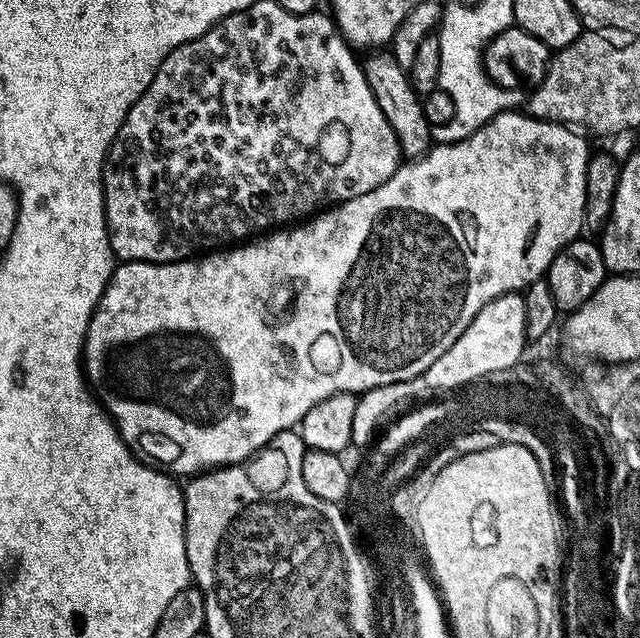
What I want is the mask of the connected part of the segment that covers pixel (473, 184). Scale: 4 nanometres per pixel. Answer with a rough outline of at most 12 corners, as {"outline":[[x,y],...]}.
{"outline":[[522,111],[249,243],[115,268],[135,457],[237,465],[432,367],[583,232]]}

